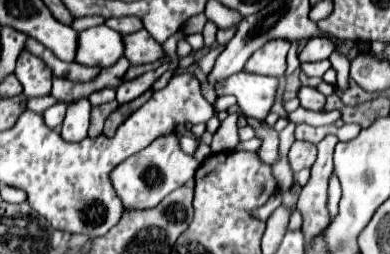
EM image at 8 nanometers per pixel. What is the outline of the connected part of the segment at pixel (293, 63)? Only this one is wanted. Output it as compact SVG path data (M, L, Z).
M299 41L291 43L290 50L287 54L287 69L285 71L285 76L291 75L295 70L300 67L300 61L298 59L298 46Z

